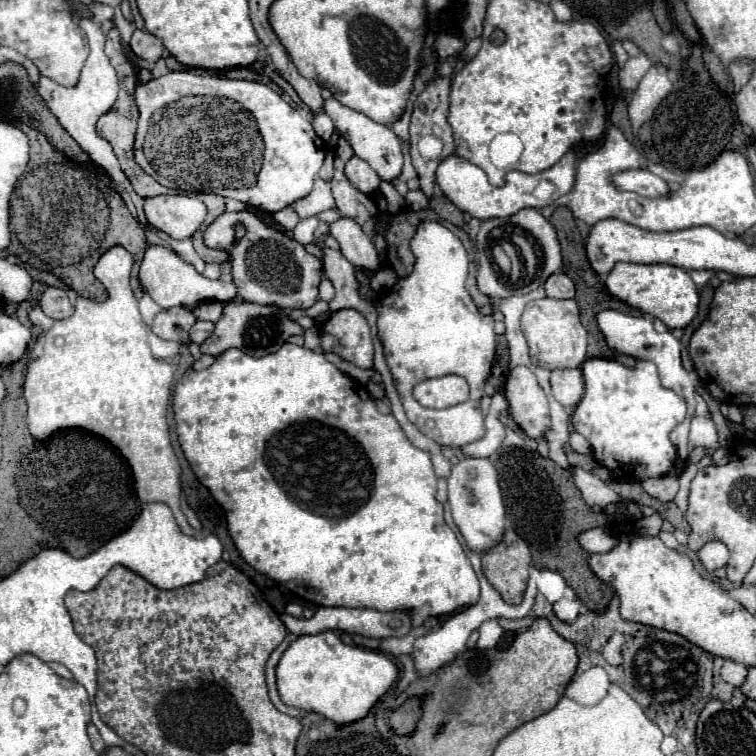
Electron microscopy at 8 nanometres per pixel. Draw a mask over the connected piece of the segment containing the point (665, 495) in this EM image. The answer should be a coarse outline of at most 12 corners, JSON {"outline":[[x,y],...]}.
{"outline":[[676,476],[646,478],[642,488],[660,502],[674,500],[678,492]]}

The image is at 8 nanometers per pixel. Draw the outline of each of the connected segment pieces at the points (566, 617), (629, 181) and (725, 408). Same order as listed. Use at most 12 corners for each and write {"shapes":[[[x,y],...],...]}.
{"shapes":[[[572,588],[554,604],[554,614],[572,624],[578,618],[582,602]],[[628,170],[614,176],[620,190],[646,198],[672,190],[650,170]],[[722,404],[722,416],[742,424],[742,414],[732,404]]]}

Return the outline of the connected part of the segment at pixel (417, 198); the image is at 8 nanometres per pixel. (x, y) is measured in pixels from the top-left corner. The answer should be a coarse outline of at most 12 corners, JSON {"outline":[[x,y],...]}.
{"outline":[[422,190],[406,194],[406,206],[414,212],[428,208]]}

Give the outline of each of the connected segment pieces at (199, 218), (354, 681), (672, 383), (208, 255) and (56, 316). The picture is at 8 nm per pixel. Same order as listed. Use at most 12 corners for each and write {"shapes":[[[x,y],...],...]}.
{"shapes":[[[184,194],[146,198],[154,228],[190,238],[208,214]],[[334,632],[296,638],[276,666],[284,704],[336,724],[396,682],[384,652]],[[602,310],[606,344],[658,366],[664,388],[688,406],[700,384],[684,370],[680,340],[646,316]],[[202,232],[192,236],[194,248],[204,262],[224,262],[228,254],[204,244]],[[46,288],[40,308],[52,320],[72,316],[62,288]]]}

